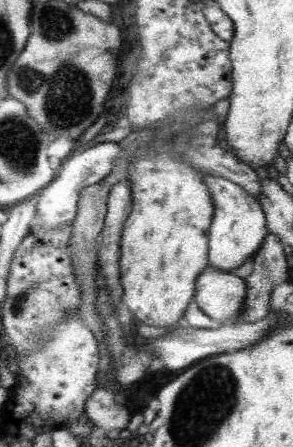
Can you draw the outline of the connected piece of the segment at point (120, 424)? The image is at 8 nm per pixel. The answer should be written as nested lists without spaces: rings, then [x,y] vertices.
[[[97,386],[85,402],[85,417],[105,431],[126,429],[132,418],[126,405],[115,402],[115,395],[114,392]]]

